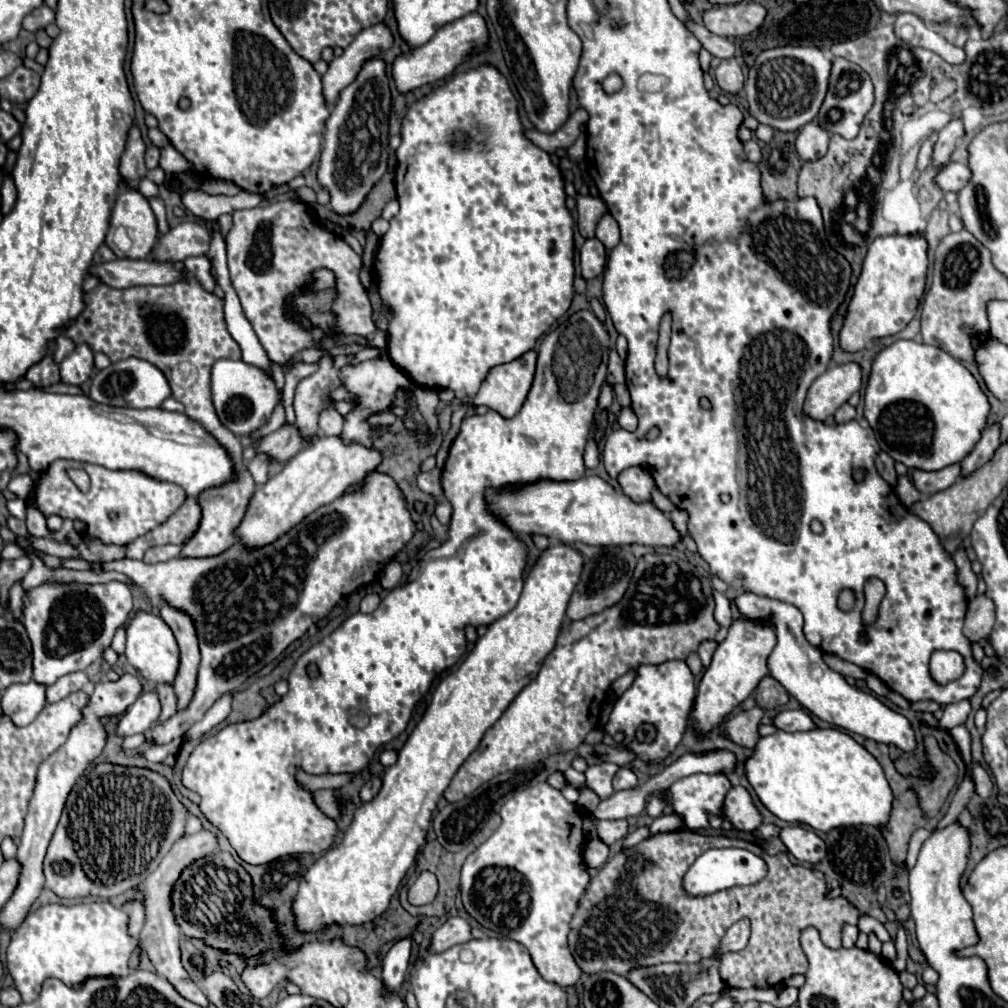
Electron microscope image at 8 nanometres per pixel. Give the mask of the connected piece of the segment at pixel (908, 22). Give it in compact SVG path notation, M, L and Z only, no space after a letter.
M900 14L894 22L894 32L898 38L908 42L910 46L922 46L936 54L940 54L950 64L962 64L966 60L966 54L962 48L956 48L944 40L932 26L928 26L924 20L912 14Z

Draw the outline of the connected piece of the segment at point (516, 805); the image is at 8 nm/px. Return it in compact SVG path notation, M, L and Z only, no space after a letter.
M546 782L516 790L500 810L502 824L462 866L462 902L466 912L502 936L524 944L540 976L562 988L574 986L582 970L574 962L566 936L580 896L590 880L582 858L582 816L560 790Z

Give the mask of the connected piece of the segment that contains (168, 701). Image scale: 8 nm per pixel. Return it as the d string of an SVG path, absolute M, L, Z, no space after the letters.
M160 684L156 688L158 696L160 696L160 702L162 702L162 714L158 718L158 722L164 722L168 720L168 716L172 716L176 710L178 710L178 698L176 698L176 692L174 692L174 686L172 684Z

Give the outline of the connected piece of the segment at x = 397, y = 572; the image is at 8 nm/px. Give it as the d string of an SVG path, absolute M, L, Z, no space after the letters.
M392 560L392 562L384 568L384 572L382 572L382 576L380 576L380 584L382 584L386 590L392 590L392 588L400 582L400 578L402 578L402 566L400 566L398 560Z

